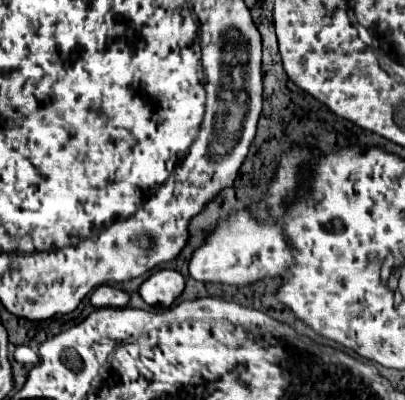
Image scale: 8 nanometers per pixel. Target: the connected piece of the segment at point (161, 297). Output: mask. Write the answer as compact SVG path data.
M157 270L151 274L139 288L141 298L147 304L159 304L159 306L171 306L175 298L183 292L185 280L175 270Z

